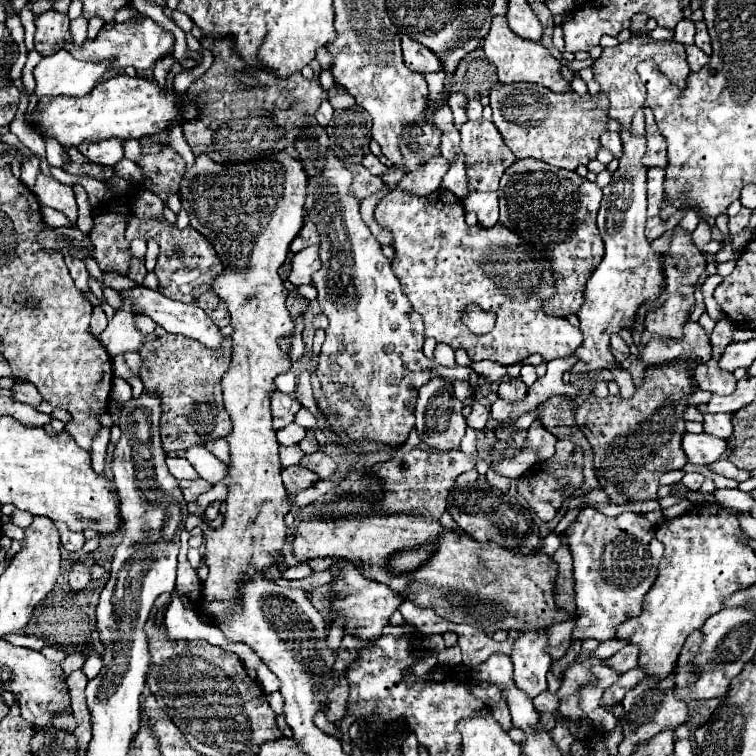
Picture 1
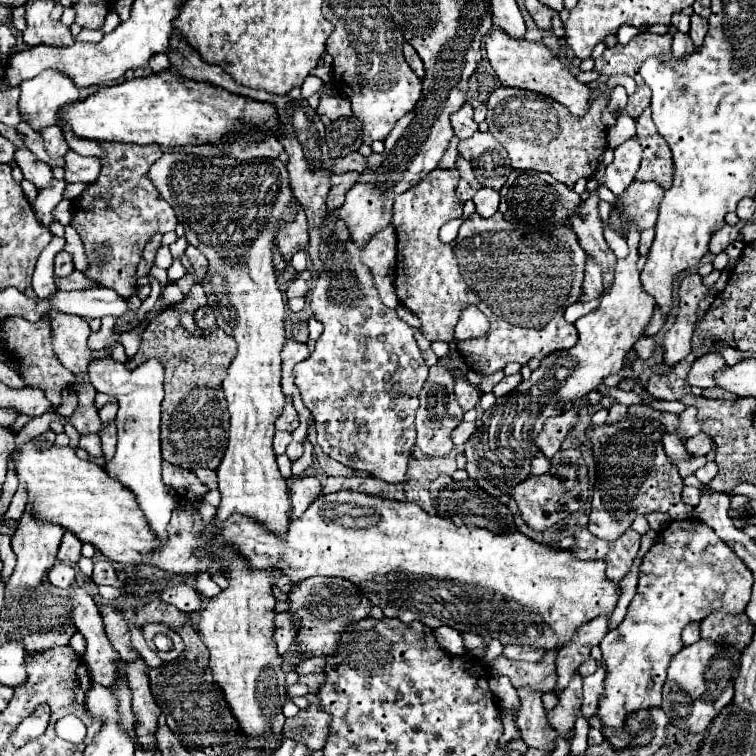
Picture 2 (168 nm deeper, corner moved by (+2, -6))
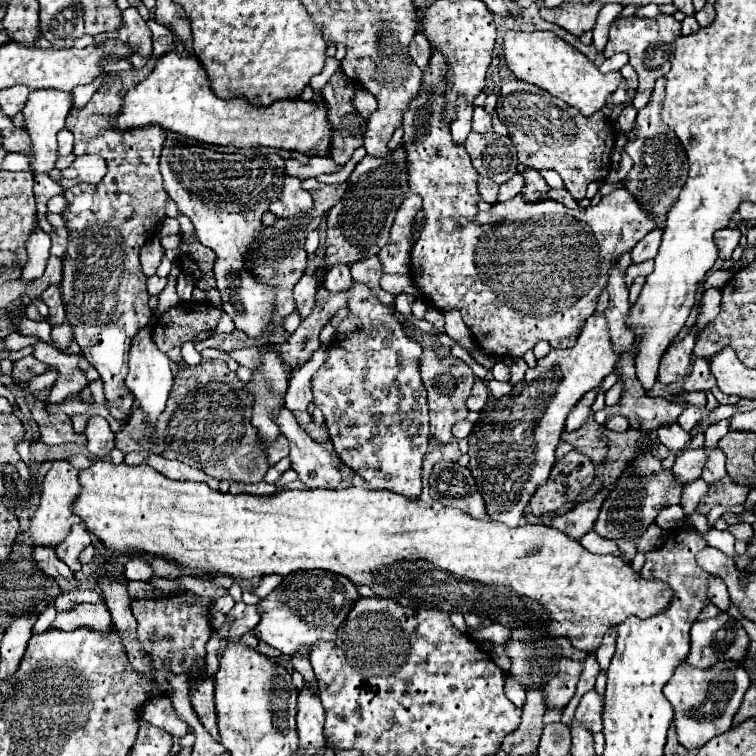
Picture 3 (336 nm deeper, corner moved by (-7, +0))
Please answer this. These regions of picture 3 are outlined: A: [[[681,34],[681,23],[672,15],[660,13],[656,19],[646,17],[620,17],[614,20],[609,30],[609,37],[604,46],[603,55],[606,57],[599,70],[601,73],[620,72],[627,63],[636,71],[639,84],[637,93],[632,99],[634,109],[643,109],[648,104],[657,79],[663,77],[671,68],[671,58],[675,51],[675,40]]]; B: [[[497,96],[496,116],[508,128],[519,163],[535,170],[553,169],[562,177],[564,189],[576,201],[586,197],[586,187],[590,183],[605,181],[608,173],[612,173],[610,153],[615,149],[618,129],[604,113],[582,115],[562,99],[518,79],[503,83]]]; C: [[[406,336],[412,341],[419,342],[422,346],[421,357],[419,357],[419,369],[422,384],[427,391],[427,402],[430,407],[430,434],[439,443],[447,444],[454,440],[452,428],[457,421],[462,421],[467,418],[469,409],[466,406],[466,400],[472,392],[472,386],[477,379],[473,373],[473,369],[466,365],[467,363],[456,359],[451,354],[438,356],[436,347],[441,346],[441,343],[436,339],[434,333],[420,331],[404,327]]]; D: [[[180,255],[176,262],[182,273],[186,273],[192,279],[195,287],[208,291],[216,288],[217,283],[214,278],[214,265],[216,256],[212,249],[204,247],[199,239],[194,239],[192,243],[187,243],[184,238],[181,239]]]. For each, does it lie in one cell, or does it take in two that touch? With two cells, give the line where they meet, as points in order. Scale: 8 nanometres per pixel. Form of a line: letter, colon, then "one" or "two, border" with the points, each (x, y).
A: two, border (606, 58), (623, 51), (628, 56), (629, 62)
B: one
C: one
D: one

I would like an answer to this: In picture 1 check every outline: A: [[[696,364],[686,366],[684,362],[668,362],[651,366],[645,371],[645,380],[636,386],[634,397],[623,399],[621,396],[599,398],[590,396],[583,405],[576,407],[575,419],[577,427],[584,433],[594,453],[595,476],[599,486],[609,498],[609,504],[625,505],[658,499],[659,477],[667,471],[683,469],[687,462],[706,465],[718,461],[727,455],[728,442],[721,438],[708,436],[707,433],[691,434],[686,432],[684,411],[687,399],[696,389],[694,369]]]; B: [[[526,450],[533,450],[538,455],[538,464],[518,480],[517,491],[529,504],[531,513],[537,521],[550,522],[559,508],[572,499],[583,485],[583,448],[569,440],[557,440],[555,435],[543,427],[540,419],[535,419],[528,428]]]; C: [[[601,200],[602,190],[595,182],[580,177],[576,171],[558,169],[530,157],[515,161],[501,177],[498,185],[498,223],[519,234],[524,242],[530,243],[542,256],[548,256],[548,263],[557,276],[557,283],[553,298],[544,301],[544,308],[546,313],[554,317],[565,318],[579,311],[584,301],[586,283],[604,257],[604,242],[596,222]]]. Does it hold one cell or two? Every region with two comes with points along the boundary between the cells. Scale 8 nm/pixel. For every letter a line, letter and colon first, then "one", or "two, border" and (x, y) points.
A: two, border (686, 432), (679, 443), (688, 461)
B: two, border (558, 440), (554, 444), (554, 452), (550, 457), (538, 462)
C: one

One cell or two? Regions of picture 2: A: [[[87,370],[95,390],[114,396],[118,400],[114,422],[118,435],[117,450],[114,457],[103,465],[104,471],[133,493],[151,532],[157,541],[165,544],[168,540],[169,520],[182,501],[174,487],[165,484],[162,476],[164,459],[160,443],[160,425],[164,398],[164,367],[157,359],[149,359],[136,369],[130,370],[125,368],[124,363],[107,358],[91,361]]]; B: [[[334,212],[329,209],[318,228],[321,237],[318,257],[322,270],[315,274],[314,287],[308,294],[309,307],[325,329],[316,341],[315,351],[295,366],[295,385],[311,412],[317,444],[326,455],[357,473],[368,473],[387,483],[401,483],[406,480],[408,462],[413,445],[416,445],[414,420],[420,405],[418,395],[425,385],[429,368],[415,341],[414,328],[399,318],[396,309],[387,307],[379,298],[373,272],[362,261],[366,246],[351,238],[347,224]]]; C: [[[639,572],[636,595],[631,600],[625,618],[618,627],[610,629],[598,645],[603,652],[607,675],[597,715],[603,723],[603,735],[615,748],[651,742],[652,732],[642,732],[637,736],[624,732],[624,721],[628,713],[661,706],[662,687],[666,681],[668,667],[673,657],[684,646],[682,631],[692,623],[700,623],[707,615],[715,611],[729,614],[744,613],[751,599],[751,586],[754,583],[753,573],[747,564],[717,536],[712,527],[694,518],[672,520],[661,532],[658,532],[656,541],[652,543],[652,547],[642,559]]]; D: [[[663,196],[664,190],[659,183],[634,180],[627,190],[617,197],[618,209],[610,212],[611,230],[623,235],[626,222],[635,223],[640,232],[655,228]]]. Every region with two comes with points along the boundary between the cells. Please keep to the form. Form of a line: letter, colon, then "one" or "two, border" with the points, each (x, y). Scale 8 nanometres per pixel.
A: one
B: one
C: one
D: one

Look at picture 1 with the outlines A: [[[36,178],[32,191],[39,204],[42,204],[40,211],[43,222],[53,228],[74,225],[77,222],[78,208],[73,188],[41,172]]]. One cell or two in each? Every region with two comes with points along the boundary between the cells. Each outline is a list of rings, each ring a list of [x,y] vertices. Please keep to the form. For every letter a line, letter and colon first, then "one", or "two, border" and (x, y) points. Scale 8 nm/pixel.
A: two, border (42, 206), (47, 205), (56, 208), (73, 224)

